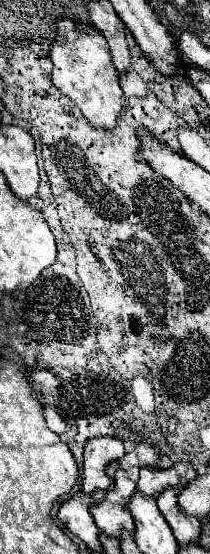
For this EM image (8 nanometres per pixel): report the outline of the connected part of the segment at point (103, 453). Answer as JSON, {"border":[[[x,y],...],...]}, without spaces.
{"border":[[[91,438],[85,446],[85,468],[83,468],[83,492],[95,492],[95,490],[111,490],[113,480],[107,478],[105,468],[113,460],[119,460],[125,456],[125,446],[117,438]]]}

